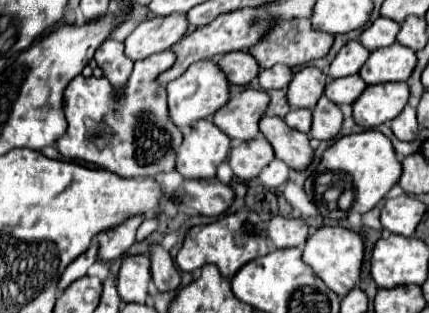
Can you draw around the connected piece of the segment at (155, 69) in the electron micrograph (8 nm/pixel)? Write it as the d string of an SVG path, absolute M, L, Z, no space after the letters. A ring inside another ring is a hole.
M168 49L162 53L156 53L152 57L146 57L142 61L134 63L134 71L124 87L124 97L116 101L116 91L108 83L106 77L96 79L96 77L84 77L78 75L74 77L68 87L64 89L64 117L68 121L66 133L56 141L58 151L70 159L70 161L84 161L84 163L94 163L96 167L104 167L112 173L118 173L120 177L152 177L160 171L170 171L174 169L176 163L176 149L182 143L182 133L172 121L168 119L168 107L166 107L166 89L156 83L156 77L170 69L174 65L176 55ZM92 115L104 115L100 121L92 121Z

